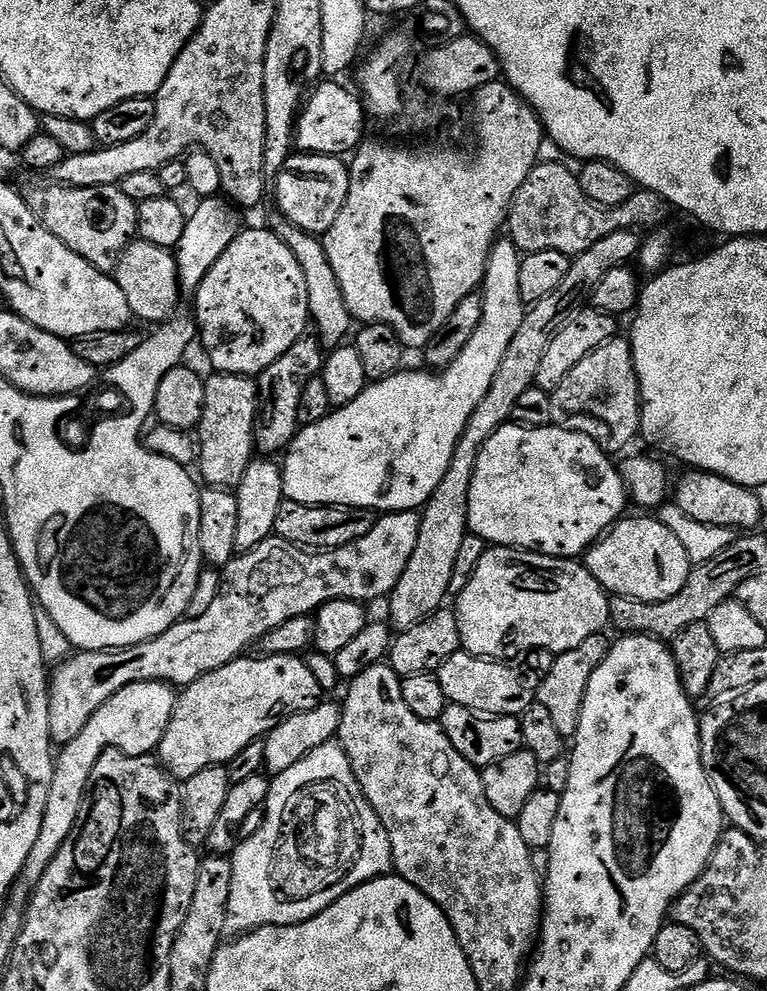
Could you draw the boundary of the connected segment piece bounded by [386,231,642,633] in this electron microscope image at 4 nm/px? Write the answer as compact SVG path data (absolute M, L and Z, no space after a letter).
M635 231L606 234L602 242L594 242L590 250L573 259L570 274L566 274L562 286L558 286L554 294L542 298L542 302L531 305L525 311L522 326L518 326L518 334L514 334L509 348L506 349L502 366L498 366L498 374L494 374L494 382L490 382L490 390L486 390L486 398L482 398L482 402L474 406L474 414L470 414L470 422L466 422L466 430L462 430L462 438L458 438L454 446L454 458L450 458L450 466L442 482L438 482L438 490L434 490L434 494L420 512L418 546L414 546L414 554L410 554L410 562L406 562L402 578L398 578L398 586L394 586L391 596L386 600L386 605L388 604L389 610L392 611L390 624L397 633L418 626L418 622L422 622L430 614L441 611L445 607L444 600L449 599L454 562L458 559L462 538L470 535L470 482L474 478L474 466L478 466L478 454L482 454L482 446L490 442L492 435L502 425L512 420L519 396L534 387L538 378L538 366L560 327L581 306L589 303L598 282L606 278L609 270L627 265L639 257L641 243L641 237Z

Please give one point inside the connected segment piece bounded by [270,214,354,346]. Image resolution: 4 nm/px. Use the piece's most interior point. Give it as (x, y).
(328, 313)

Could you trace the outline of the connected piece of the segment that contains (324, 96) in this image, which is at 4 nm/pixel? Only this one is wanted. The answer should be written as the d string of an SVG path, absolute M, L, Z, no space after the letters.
M320 82L311 89L296 122L294 144L300 152L313 152L319 156L341 158L355 153L365 139L366 104L355 91L353 92L348 88L343 88L340 82Z

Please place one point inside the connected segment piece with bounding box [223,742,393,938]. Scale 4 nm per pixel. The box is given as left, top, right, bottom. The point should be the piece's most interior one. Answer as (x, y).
(281, 875)

